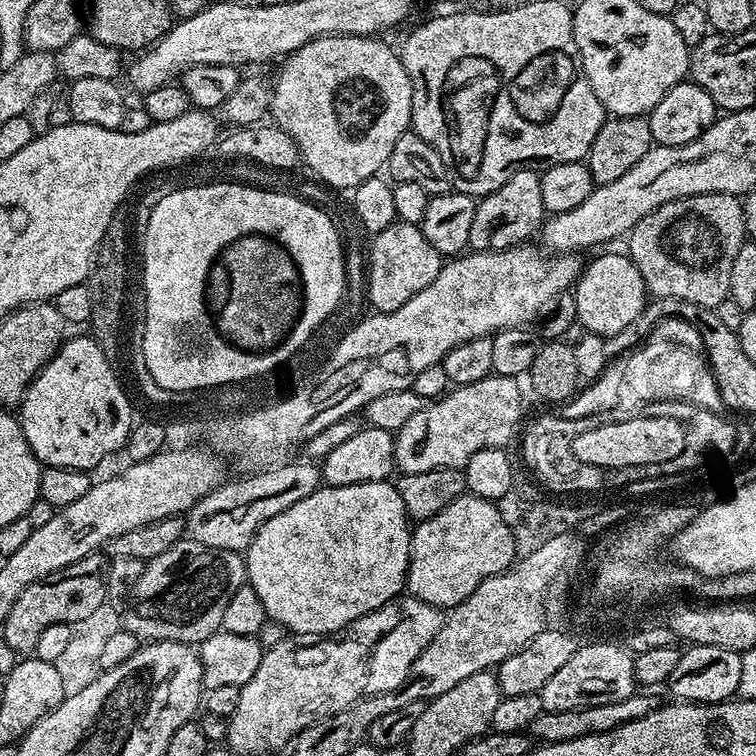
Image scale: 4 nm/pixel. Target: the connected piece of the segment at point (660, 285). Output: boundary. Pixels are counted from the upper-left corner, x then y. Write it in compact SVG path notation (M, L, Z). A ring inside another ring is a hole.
M707 192L671 200L658 206L658 210L646 214L628 233L626 252L631 256L634 266L638 266L644 279L644 287L653 297L694 302L698 306L714 310L718 302L729 299L730 269L734 257L745 242L741 201L735 196Z

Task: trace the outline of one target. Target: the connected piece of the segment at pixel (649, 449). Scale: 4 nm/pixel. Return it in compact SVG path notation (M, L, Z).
M641 414L613 425L595 427L574 438L573 452L578 460L602 468L639 466L648 462L665 462L685 450L686 428L674 417L650 418Z

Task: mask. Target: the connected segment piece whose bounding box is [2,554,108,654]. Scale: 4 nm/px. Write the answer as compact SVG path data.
M93 554L50 574L44 580L27 584L8 611L8 617L2 622L2 634L6 642L10 642L17 654L35 653L38 634L42 634L46 626L72 625L79 619L89 617L98 606L105 604L107 575L108 564L105 557Z

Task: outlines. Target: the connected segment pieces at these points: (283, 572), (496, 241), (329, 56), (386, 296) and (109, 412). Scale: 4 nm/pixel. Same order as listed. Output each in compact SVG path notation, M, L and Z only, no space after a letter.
M379 480L378 482L366 482L365 484L355 484L354 486L342 486L333 488L331 486L321 486L314 494L294 502L282 514L274 514L256 532L256 537L246 549L246 580L252 585L258 598L262 598L262 606L270 619L276 619L289 633L301 632L304 638L328 638L333 634L339 634L353 624L358 618L378 610L383 604L389 604L397 596L405 591L408 579L408 563L410 562L410 546L412 545L412 528L410 521L404 512L402 498L398 498L398 490L395 483Z
M521 168L518 172L513 172L512 177L508 179L499 188L483 197L477 203L476 213L474 214L474 222L470 226L470 242L468 248L474 252L497 252L503 248L512 248L515 244L525 243L529 239L528 236L537 231L543 225L546 219L546 213L542 206L542 186L540 185L540 172L530 169Z
M317 36L309 44L304 44L291 53L283 63L285 64L281 66L280 73L276 76L276 84L274 80L274 87L270 92L270 116L279 128L286 130L290 138L294 138L300 148L303 163L305 165L308 163L309 170L314 175L321 176L316 178L325 185L333 184L334 187L345 190L356 188L363 180L369 180L370 177L377 175L387 165L390 150L394 150L394 142L403 132L409 131L412 123L412 87L399 55L393 49L391 52L376 36Z
M394 222L386 226L386 230L375 233L371 240L372 252L370 248L366 256L366 291L377 313L398 310L410 302L418 290L426 290L426 286L438 278L442 267L441 254L426 242L419 226Z
M85 334L65 339L36 373L19 402L18 419L26 442L41 465L92 470L99 460L123 449L134 417L115 370L92 336Z

